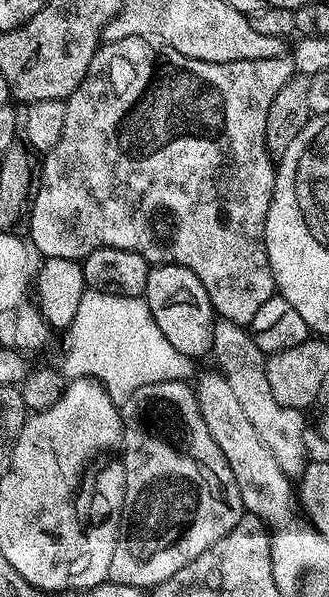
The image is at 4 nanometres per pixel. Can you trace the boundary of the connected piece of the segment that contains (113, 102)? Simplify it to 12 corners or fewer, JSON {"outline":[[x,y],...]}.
{"outline":[[103,43],[41,161],[28,240],[138,246],[221,319],[276,295],[272,98],[290,54]]}

